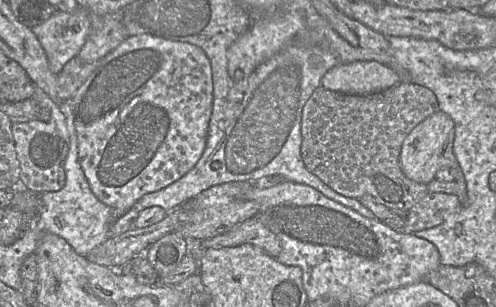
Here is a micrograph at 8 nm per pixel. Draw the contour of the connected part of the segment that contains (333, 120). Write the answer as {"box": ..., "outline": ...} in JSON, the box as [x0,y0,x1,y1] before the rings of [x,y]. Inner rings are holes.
{"box":[301,83,439,211],"outline":[[[399,83],[389,89],[375,92],[368,95],[354,95],[354,94],[342,94],[331,90],[327,90],[322,86],[316,88],[308,101],[305,103],[302,111],[301,119],[301,156],[306,168],[320,178],[326,185],[332,188],[337,193],[349,197],[360,199],[364,195],[371,195],[380,204],[383,204],[388,209],[400,209],[409,211],[419,200],[426,196],[429,192],[427,185],[417,183],[407,178],[401,170],[399,157],[402,147],[402,143],[406,136],[423,120],[431,116],[439,110],[439,105],[435,94],[428,88],[414,84],[414,83]]]}

